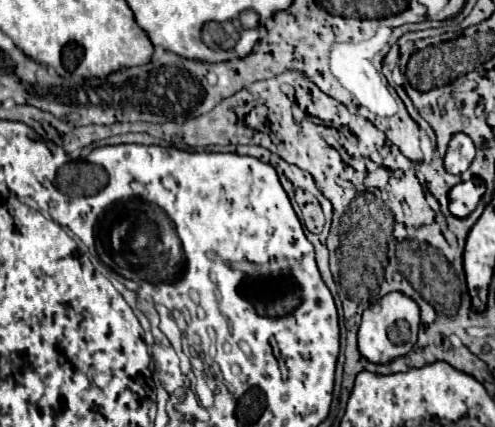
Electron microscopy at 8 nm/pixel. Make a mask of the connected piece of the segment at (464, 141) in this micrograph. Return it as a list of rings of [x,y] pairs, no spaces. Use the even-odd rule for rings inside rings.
[[[455,134],[445,154],[445,170],[449,174],[463,174],[475,158],[475,146],[467,134]]]

